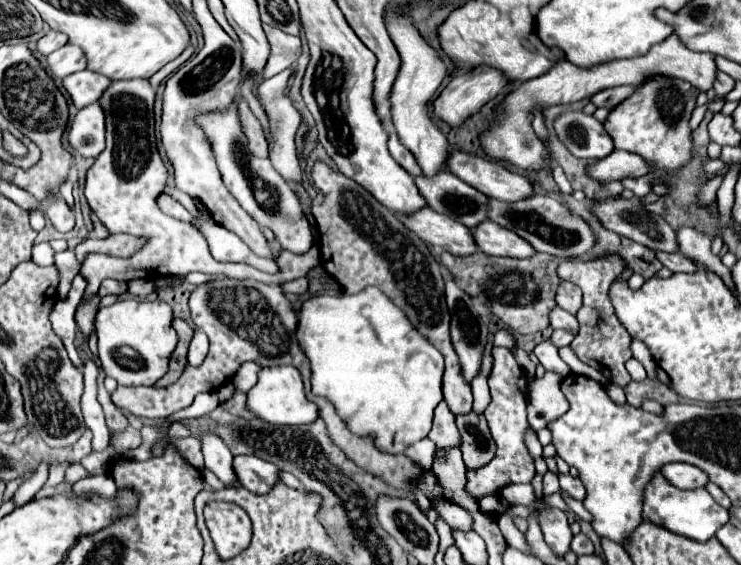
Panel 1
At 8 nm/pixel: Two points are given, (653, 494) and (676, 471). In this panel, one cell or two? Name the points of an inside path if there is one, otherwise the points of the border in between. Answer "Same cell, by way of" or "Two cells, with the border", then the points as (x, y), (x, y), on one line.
Two cells, with the border (660, 471), (667, 477), (667, 480), (671, 484), (674, 484), (677, 488), (680, 488), (681, 490), (694, 490), (695, 488), (705, 487)

